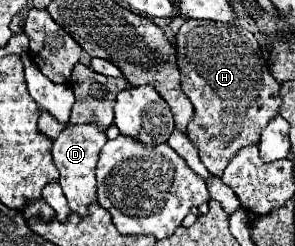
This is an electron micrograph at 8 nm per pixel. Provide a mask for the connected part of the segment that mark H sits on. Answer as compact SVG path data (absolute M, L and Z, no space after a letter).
M185 20L175 36L181 88L195 108L187 136L213 176L221 176L237 150L259 142L261 130L279 114L279 84L271 76L257 38L229 22Z

